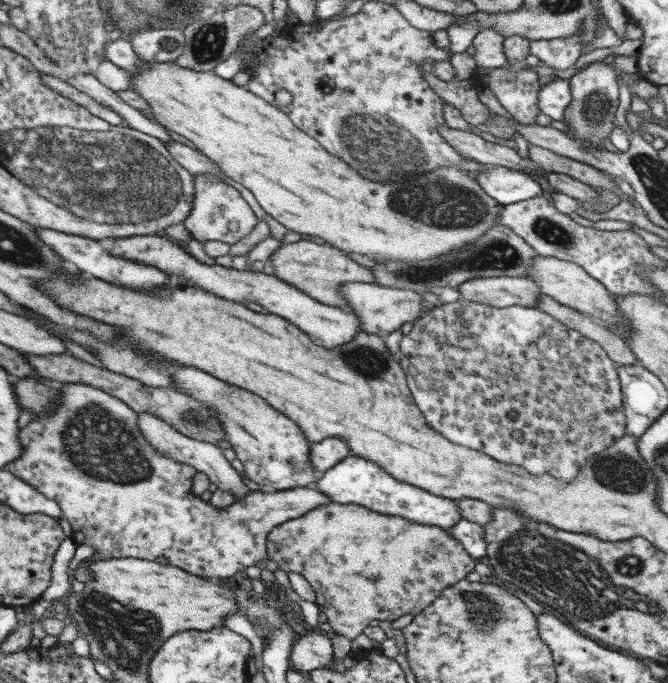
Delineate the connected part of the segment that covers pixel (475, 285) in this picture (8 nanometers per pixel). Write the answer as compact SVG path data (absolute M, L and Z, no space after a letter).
M527 277L476 278L462 282L456 290L459 299L491 307L519 305L537 309L537 300L542 295L535 282Z

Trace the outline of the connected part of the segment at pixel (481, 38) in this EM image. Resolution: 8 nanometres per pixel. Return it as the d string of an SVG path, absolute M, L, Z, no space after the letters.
M481 29L472 39L474 62L481 69L498 69L509 66L502 52L503 36L491 29Z

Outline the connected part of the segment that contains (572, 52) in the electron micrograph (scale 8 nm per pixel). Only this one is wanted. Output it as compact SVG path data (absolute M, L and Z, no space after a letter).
M581 30L575 36L539 42L528 41L529 55L535 56L542 63L553 70L567 70L572 68L577 58L582 54L582 47L578 40L581 39Z

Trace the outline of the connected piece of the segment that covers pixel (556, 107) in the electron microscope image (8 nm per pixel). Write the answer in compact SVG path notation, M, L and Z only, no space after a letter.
M552 78L549 83L537 92L539 112L551 120L562 120L562 115L571 102L569 82L564 79Z

